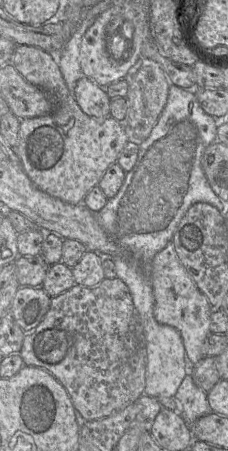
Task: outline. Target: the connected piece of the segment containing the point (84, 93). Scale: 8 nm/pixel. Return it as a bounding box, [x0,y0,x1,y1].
[73,76,111,119]

